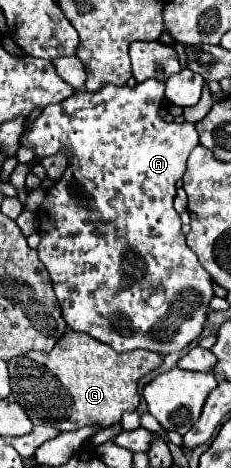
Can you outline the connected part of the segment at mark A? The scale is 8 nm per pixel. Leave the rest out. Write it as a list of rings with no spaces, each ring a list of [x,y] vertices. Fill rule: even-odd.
[[[149,78],[145,82],[135,84],[133,88],[127,84],[123,84],[123,86],[105,84],[105,88],[97,90],[97,92],[75,92],[73,96],[65,98],[59,104],[49,104],[19,138],[21,146],[31,148],[37,158],[53,156],[57,152],[67,152],[67,168],[65,168],[61,180],[57,180],[55,186],[47,192],[43,204],[37,212],[39,234],[41,234],[41,244],[39,244],[37,252],[53,280],[53,288],[55,288],[55,294],[57,294],[57,300],[59,300],[59,306],[61,306],[67,326],[77,332],[87,332],[89,336],[97,338],[103,344],[109,344],[117,352],[145,348],[145,350],[165,356],[169,352],[177,352],[177,350],[185,348],[189,342],[193,342],[201,334],[203,322],[207,316],[207,308],[209,308],[209,300],[213,298],[213,288],[211,288],[213,282],[209,280],[209,274],[201,268],[195,252],[187,246],[185,234],[181,232],[181,218],[179,218],[177,210],[173,208],[177,182],[183,178],[183,174],[187,170],[187,158],[193,152],[193,148],[199,144],[199,136],[197,136],[195,126],[189,122],[183,122],[183,124],[171,122],[169,124],[161,118],[159,110],[163,106],[163,98],[165,98],[163,90],[165,90],[163,82]]]

